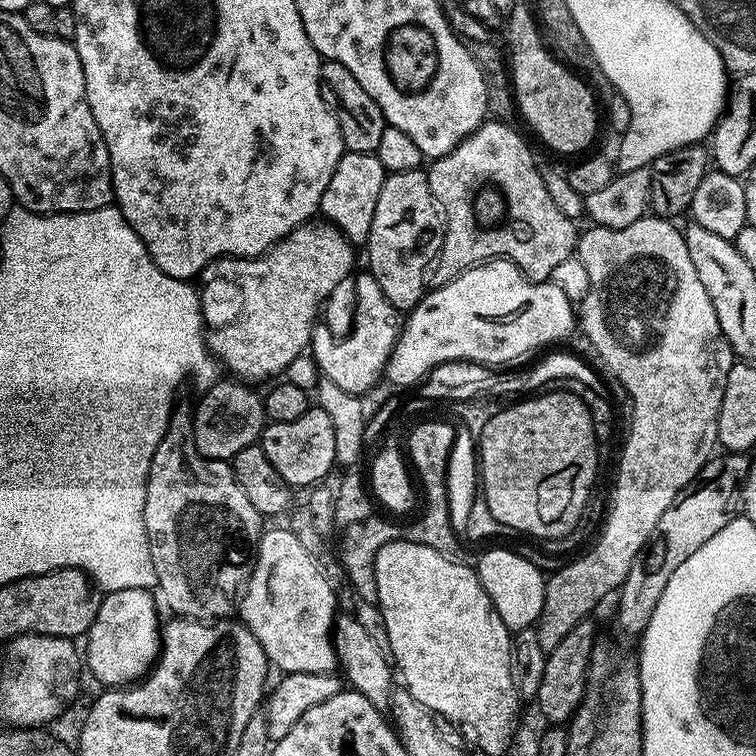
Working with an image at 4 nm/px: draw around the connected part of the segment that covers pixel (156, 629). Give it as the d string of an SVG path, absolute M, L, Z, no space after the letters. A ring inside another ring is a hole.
M147 588L118 590L107 593L99 601L97 616L87 630L86 668L104 686L128 686L139 681L160 655L162 619L156 613L157 597Z

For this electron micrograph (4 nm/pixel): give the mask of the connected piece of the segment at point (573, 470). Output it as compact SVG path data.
M557 391L544 392L533 395L531 398L524 398L521 404L512 404L501 407L494 418L486 422L484 428L478 435L478 465L479 475L482 477L482 499L486 505L486 512L500 524L513 528L516 532L529 532L532 536L541 536L544 540L552 540L555 536L564 536L580 520L584 507L588 504L588 495L592 492L592 483L596 480L596 443L598 437L592 423L592 416L588 408L574 395L573 392Z

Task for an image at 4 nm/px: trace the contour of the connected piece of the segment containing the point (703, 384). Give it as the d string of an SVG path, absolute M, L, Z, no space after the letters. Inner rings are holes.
M645 214L638 218L638 222L630 222L630 226L625 228L601 228L599 226L588 226L588 229L581 231L578 236L578 255L582 266L590 274L590 290L586 298L578 308L578 324L584 327L584 336L592 343L594 351L600 355L602 363L608 367L608 372L612 376L617 376L624 383L627 395L633 404L632 418L628 432L628 441L624 444L624 453L620 456L620 473L616 476L616 489L612 492L613 508L609 510L608 517L604 520L604 529L600 532L600 537L596 540L596 545L589 550L585 556L580 556L576 561L565 563L564 568L551 573L547 577L544 586L544 609L540 611L540 619L536 633L538 640L542 642L545 650L550 650L578 626L582 619L591 617L596 604L600 604L608 595L615 593L620 585L624 583L626 574L630 574L630 566L636 561L636 557L644 550L644 545L652 538L652 531L658 526L658 518L666 514L666 510L674 501L677 494L683 490L687 484L696 479L698 470L707 460L712 459L718 448L718 410L722 406L722 394L726 390L726 378L730 374L734 363L734 353L728 340L722 334L722 326L718 326L718 314L714 314L714 302L710 302L710 294L706 294L702 282L698 279L698 274L694 271L694 262L690 262L690 250L686 250L683 231L675 228L671 219L655 214Z

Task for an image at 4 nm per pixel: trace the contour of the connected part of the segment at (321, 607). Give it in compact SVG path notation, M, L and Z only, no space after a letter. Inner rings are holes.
M287 526L281 528L265 527L260 533L260 543L256 546L256 554L252 566L252 574L248 577L243 589L242 595L238 600L238 616L242 623L248 627L254 634L254 638L258 638L258 642L262 646L262 650L266 654L269 665L273 669L281 668L281 673L301 672L302 674L322 674L323 672L335 673L338 668L336 650L333 644L333 625L338 617L337 594L331 588L329 579L322 572L321 566L314 560L313 555L302 546L295 534L291 532Z

